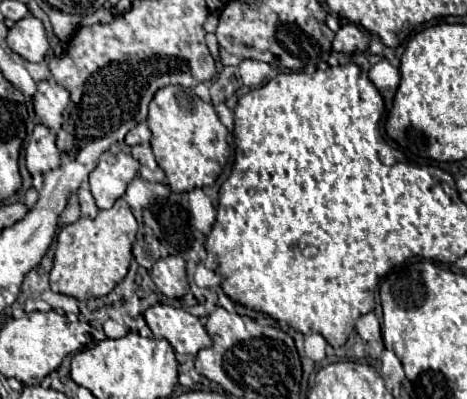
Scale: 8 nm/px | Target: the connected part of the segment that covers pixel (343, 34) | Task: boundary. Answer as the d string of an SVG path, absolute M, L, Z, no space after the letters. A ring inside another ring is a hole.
M353 23L343 25L333 39L333 49L341 51L341 53L355 53L355 51L365 51L369 47L369 37Z

